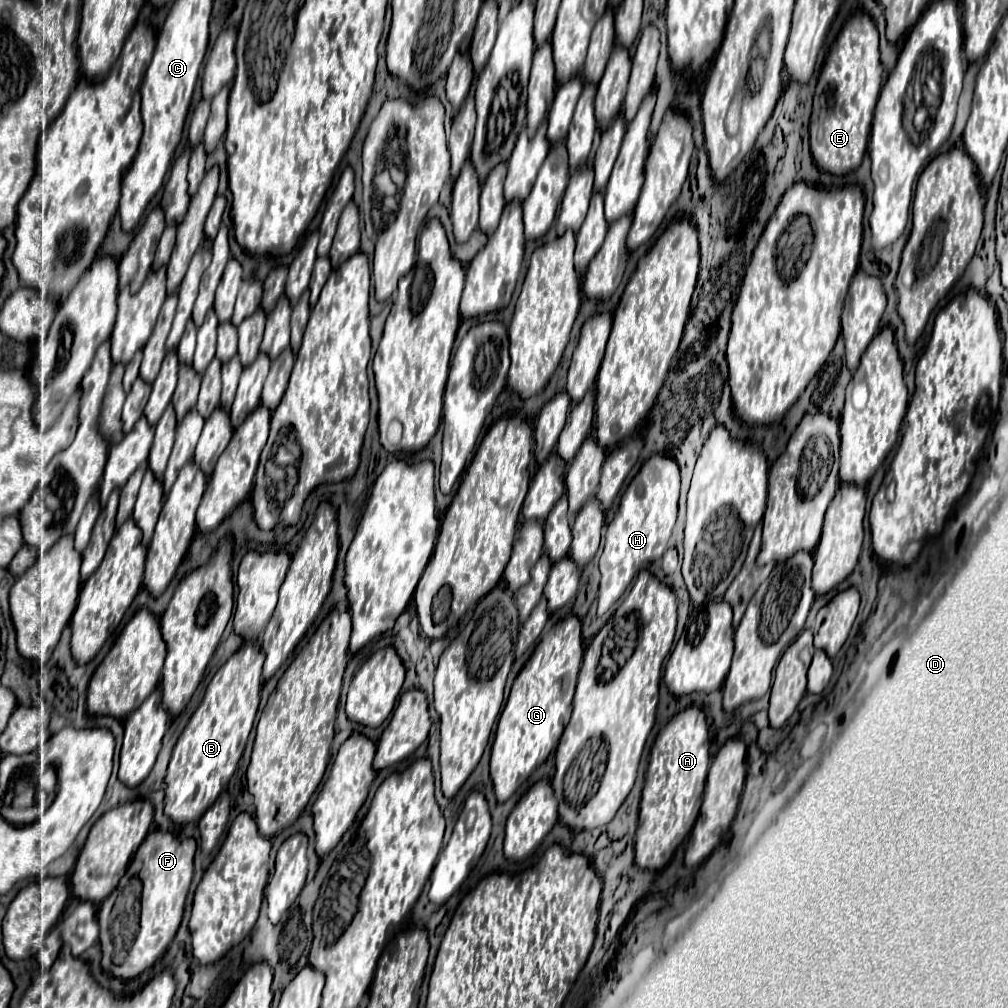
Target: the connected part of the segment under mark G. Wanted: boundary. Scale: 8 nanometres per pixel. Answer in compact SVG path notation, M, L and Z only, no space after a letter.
M568 617L556 623L536 645L532 657L516 677L508 703L500 715L496 739L490 757L490 775L494 793L500 803L508 801L514 791L542 765L556 749L558 739L570 721L576 677L582 665L582 621Z

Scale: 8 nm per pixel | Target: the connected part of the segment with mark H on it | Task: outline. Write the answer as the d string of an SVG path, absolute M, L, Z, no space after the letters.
M652 455L622 495L620 507L606 531L606 543L600 557L600 593L598 593L598 615L604 615L628 589L632 579L644 567L664 555L668 541L678 517L680 497L680 471L676 461L664 455Z

